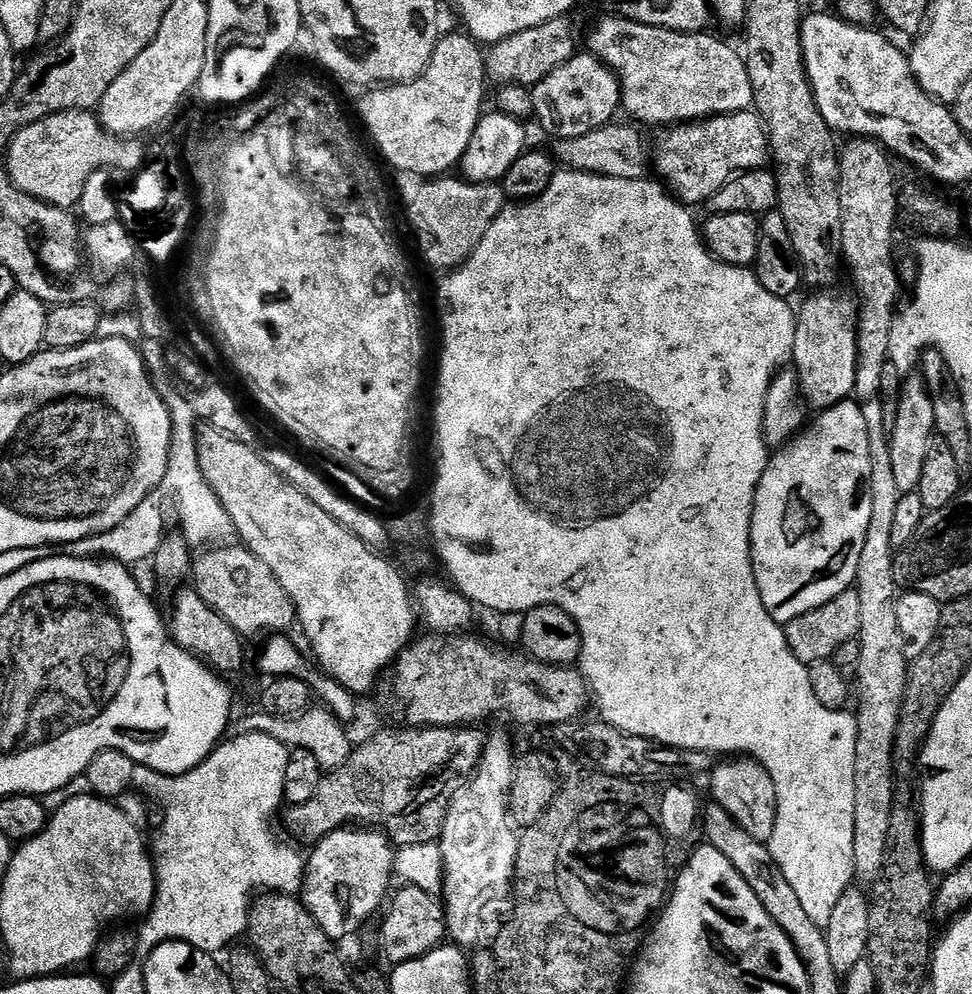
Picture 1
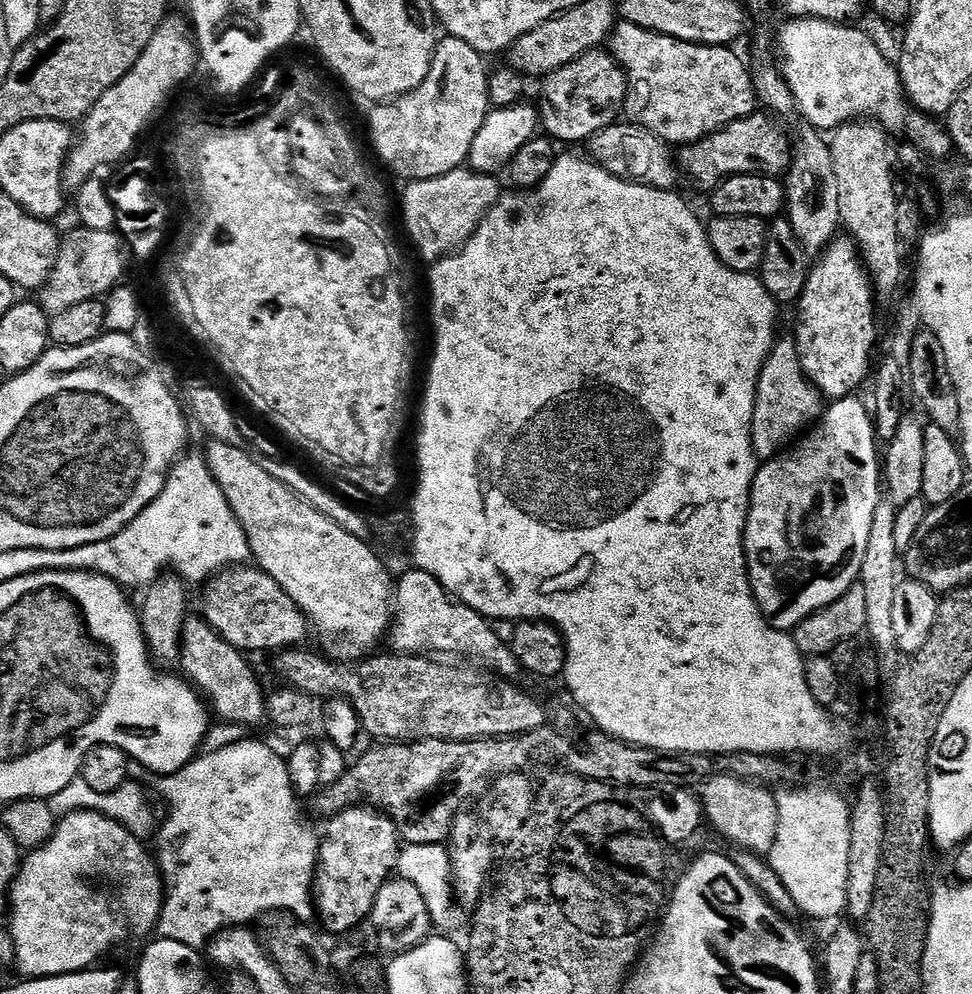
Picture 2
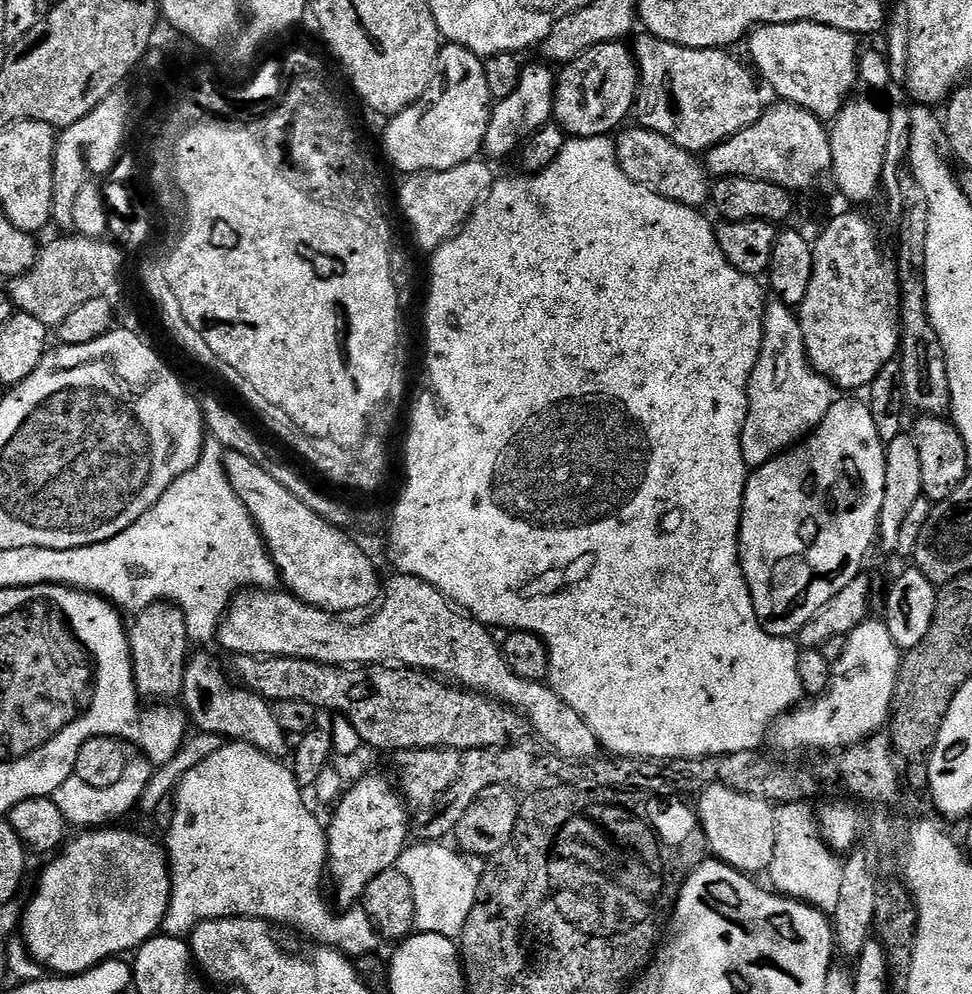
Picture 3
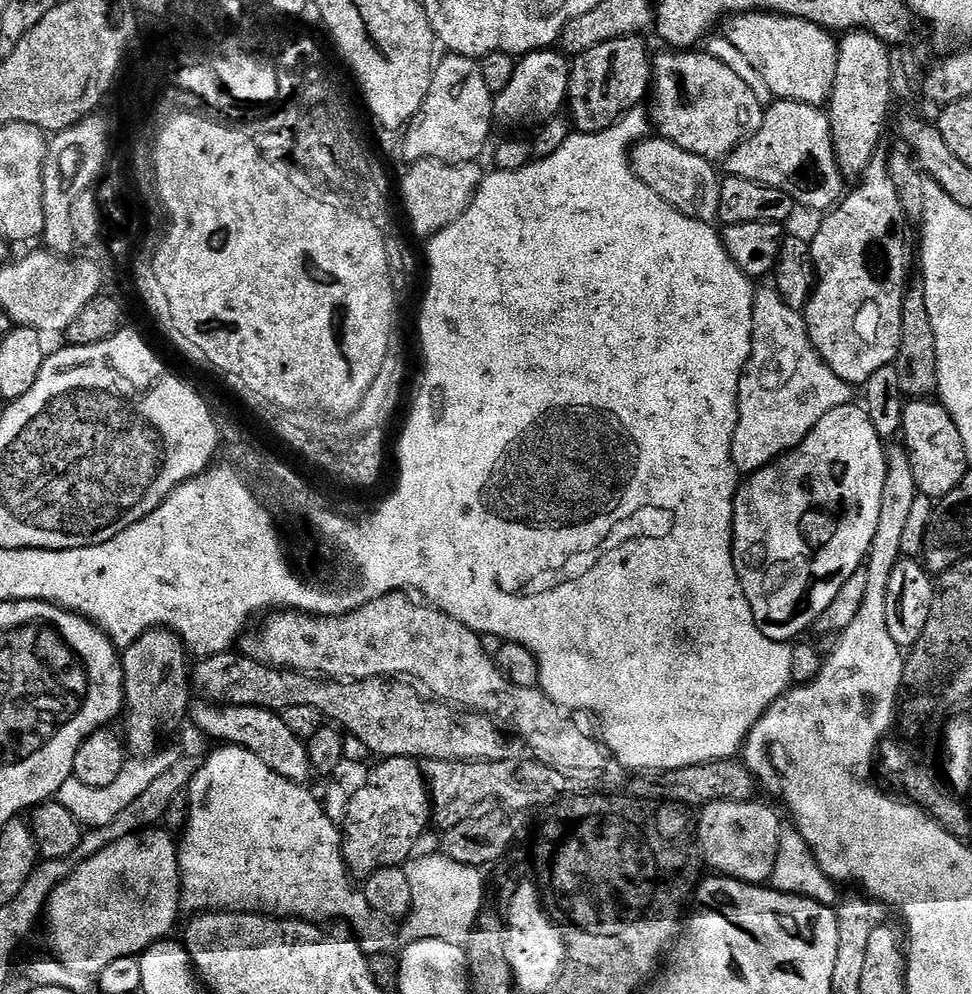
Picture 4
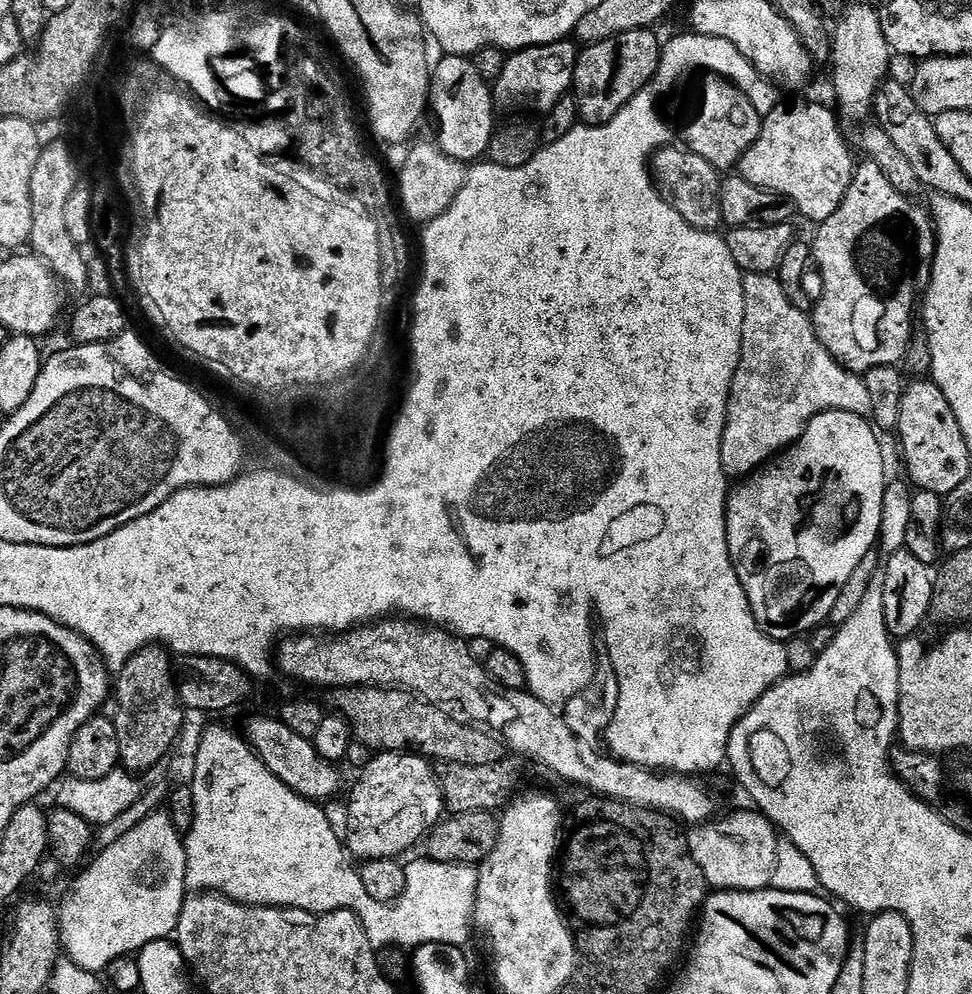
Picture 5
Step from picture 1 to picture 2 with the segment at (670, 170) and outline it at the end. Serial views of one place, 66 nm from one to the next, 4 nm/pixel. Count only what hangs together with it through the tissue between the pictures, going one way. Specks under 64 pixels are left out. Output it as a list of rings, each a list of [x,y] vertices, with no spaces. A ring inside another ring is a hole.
[[[764,110],[730,122],[722,130],[710,134],[693,144],[685,144],[678,152],[678,167],[700,188],[717,188],[726,178],[738,174],[783,177],[793,160],[793,141],[788,140],[784,128],[776,124],[777,117]]]

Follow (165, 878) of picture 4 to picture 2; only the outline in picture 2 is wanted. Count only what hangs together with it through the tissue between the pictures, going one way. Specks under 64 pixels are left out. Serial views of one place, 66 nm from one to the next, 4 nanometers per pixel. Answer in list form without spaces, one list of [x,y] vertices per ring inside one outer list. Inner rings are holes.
[[[80,811],[59,817],[49,840],[23,857],[20,873],[12,884],[10,931],[16,951],[15,971],[20,971],[24,978],[83,972],[91,969],[99,961],[96,959],[106,955],[115,944],[131,936],[144,936],[151,928],[153,931],[160,922],[165,887],[159,863],[144,848],[145,841],[101,813]]]

